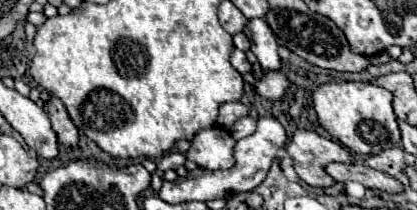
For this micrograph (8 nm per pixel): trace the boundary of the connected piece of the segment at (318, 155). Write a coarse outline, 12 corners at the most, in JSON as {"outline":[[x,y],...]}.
{"outline":[[297,130],[287,144],[305,184],[331,186],[325,164],[351,162],[339,142]]}

